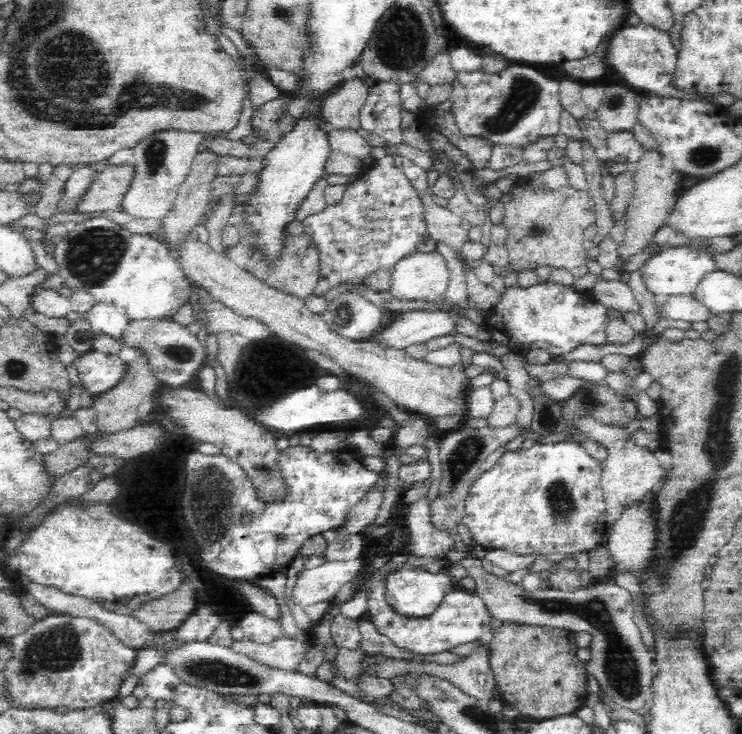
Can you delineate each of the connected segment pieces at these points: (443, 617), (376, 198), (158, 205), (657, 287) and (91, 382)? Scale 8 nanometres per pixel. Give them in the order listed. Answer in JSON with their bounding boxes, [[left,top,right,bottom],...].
[[367,580,502,656],[302,154,428,296],[121,129,202,221],[639,246,714,297],[75,350,128,398]]

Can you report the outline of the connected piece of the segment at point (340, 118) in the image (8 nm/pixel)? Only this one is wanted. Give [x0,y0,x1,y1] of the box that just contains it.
[320,77,384,146]

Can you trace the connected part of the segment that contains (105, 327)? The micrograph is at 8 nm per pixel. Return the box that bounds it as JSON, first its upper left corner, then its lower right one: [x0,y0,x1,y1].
[84,302,128,340]

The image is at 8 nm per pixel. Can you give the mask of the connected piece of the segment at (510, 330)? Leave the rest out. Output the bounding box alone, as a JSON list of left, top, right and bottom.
[480,280,610,357]

